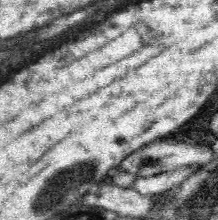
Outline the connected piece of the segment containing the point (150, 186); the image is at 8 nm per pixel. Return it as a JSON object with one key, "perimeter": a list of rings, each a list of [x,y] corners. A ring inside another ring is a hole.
{"perimeter":[[[199,166],[184,167],[168,172],[158,173],[151,177],[137,177],[137,179],[135,179],[135,183],[133,183],[131,187],[143,195],[159,196],[169,191],[169,189],[177,187],[179,183],[185,181],[187,177],[191,177],[191,175],[199,169]]]}

